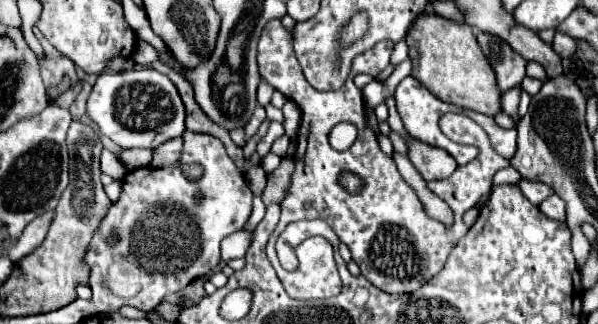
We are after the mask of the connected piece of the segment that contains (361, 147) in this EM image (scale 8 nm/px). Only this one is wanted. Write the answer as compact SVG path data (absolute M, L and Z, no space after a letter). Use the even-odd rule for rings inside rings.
M273 19L265 25L265 29L261 33L259 57L257 57L261 79L265 79L273 89L281 91L293 103L297 103L303 113L299 137L297 137L297 149L295 149L295 171L291 175L287 195L281 201L281 209L283 209L281 219L267 243L269 261L283 283L285 291L293 299L333 297L341 291L341 279L339 279L339 273L335 267L333 249L331 249L329 241L301 243L295 251L297 259L299 259L297 269L287 271L281 266L277 253L275 253L275 241L289 223L299 221L299 219L327 221L331 225L331 229L337 233L337 237L341 241L345 241L345 245L349 247L349 251L353 255L353 261L361 267L361 275L367 277L367 281L371 281L377 289L391 293L391 295L413 293L417 287L423 285L423 281L427 281L431 277L429 269L427 269L429 255L427 255L425 247L429 247L429 243L441 243L441 259L447 257L449 251L453 249L453 245L457 245L457 241L461 237L465 237L465 233L469 231L469 227L463 223L463 213L469 211L471 207L475 207L477 201L491 191L491 187L493 187L491 181L493 181L495 171L509 165L507 159L503 159L501 155L497 155L491 149L487 133L475 121L471 121L465 115L455 115L455 113L447 113L441 117L439 127L449 139L457 143L469 143L479 149L479 155L475 157L475 161L459 167L459 171L467 169L467 177L465 177L467 189L463 189L465 191L463 197L459 197L459 193L457 193L451 199L447 199L447 203L453 207L453 213L455 213L455 225L451 229L447 229L443 223L425 215L423 205L417 199L415 191L399 175L393 159L387 157L379 149L377 135L371 129L361 125L355 143L347 151L335 151L329 145L329 131L345 119L363 119L361 111L363 111L365 103L363 103L361 89L357 89L353 83L353 77L357 73L371 73L371 75L381 73L381 69L385 69L389 65L391 51L393 51L393 41L377 43L375 47L371 47L363 55L353 59L351 73L349 73L347 81L343 83L343 87L339 87L335 91L317 91L307 83L307 79L301 71L301 65L293 53L293 31L285 29L279 19ZM345 171L359 173L359 177L363 179L363 189L359 193L349 193L345 187L339 185L339 173L345 173ZM307 201L311 201L309 209L305 207Z

